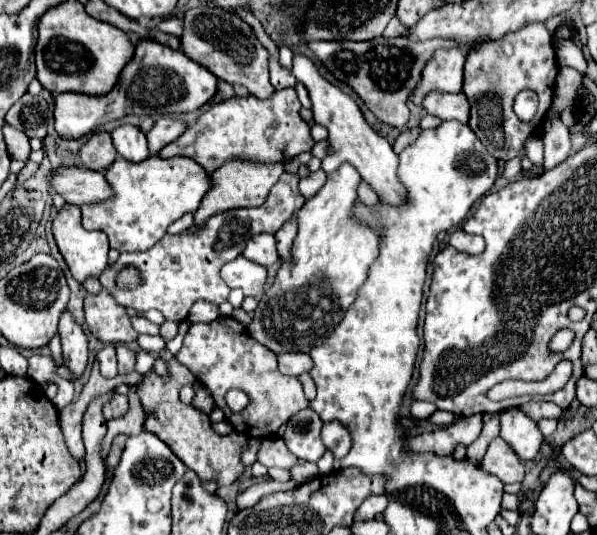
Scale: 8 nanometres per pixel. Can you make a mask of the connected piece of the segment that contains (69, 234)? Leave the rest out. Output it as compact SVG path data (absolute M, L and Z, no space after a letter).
M76 205L64 207L62 211L58 211L54 223L52 223L52 235L56 239L56 245L72 273L72 277L78 283L84 283L86 279L94 277L98 279L98 275L108 267L108 237L102 231L86 231L80 223L80 209Z

